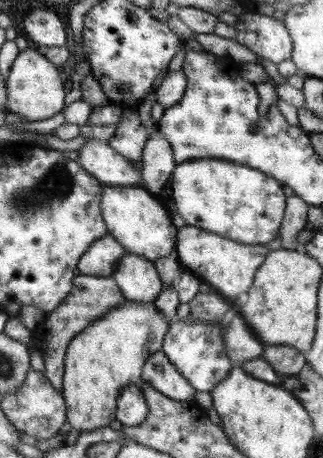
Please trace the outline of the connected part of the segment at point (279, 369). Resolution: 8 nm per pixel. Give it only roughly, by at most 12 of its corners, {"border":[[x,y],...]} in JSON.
{"border":[[265,345],[260,357],[278,377],[295,376],[304,354],[288,345]]}

